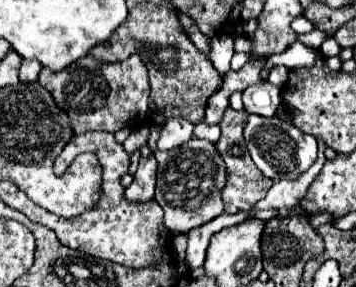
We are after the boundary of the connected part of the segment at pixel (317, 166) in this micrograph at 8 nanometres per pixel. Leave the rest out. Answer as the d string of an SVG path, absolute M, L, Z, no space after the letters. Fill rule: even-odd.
M318 140L318 160L306 170L306 174L302 174L298 180L280 180L280 182L274 182L272 188L268 190L266 198L262 198L254 210L270 210L270 208L276 208L276 210L282 210L282 208L292 208L292 206L298 206L300 200L304 198L308 186L312 184L312 180L318 176L318 172L322 170L326 158L324 158L324 150L326 150L326 144L322 140Z

